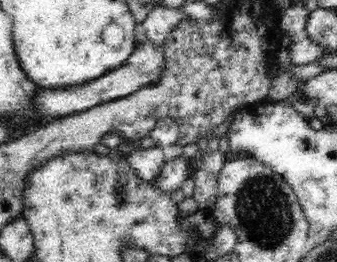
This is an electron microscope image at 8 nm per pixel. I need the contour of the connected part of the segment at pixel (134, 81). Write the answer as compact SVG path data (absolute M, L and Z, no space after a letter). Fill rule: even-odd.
M149 40L141 42L123 65L109 73L105 73L99 79L78 85L75 88L66 88L65 91L40 88L35 93L35 101L38 104L39 113L43 114L43 116L51 115L53 118L71 115L75 112L85 111L102 102L113 102L115 99L131 95L133 91L143 89L149 83L155 83L161 77L161 73L165 71L164 46L163 44L158 46L155 47L153 42Z

